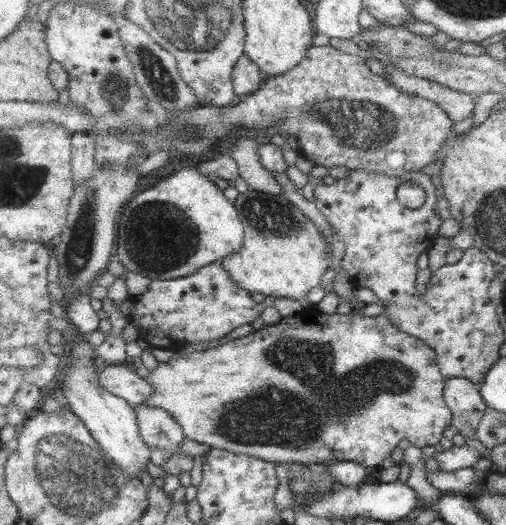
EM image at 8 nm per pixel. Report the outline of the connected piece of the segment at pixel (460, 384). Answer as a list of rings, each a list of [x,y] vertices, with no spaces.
[[[451,378],[445,388],[445,402],[452,410],[453,425],[458,432],[463,437],[475,437],[489,407],[480,386],[467,378]]]

